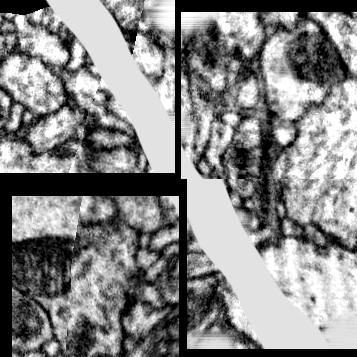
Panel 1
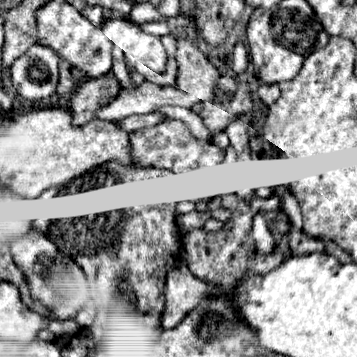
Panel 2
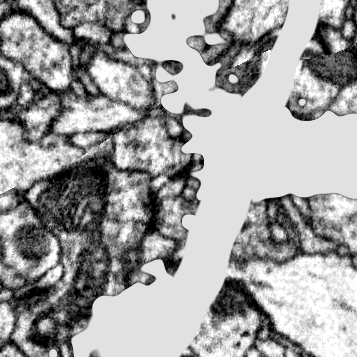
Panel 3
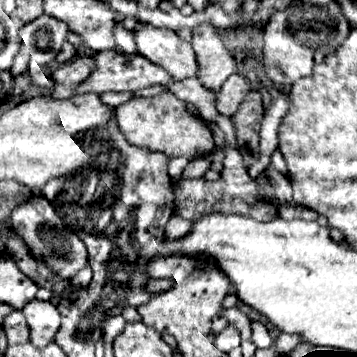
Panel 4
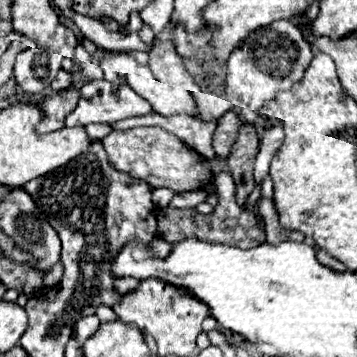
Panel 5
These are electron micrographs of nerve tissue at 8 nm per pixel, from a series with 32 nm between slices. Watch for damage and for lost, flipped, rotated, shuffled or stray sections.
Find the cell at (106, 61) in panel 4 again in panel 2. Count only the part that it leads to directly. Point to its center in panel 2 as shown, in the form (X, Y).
(145, 100)

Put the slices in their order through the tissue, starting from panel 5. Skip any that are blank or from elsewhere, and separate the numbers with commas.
5, 4, 3, 2, 1

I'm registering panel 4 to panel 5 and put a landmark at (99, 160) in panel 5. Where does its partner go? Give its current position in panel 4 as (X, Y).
(113, 131)

